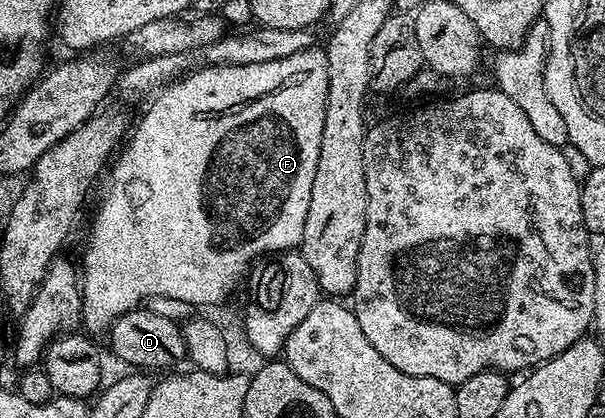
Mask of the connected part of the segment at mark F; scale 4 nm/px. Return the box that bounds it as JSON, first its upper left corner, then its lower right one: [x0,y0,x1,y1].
[81,49,328,332]

